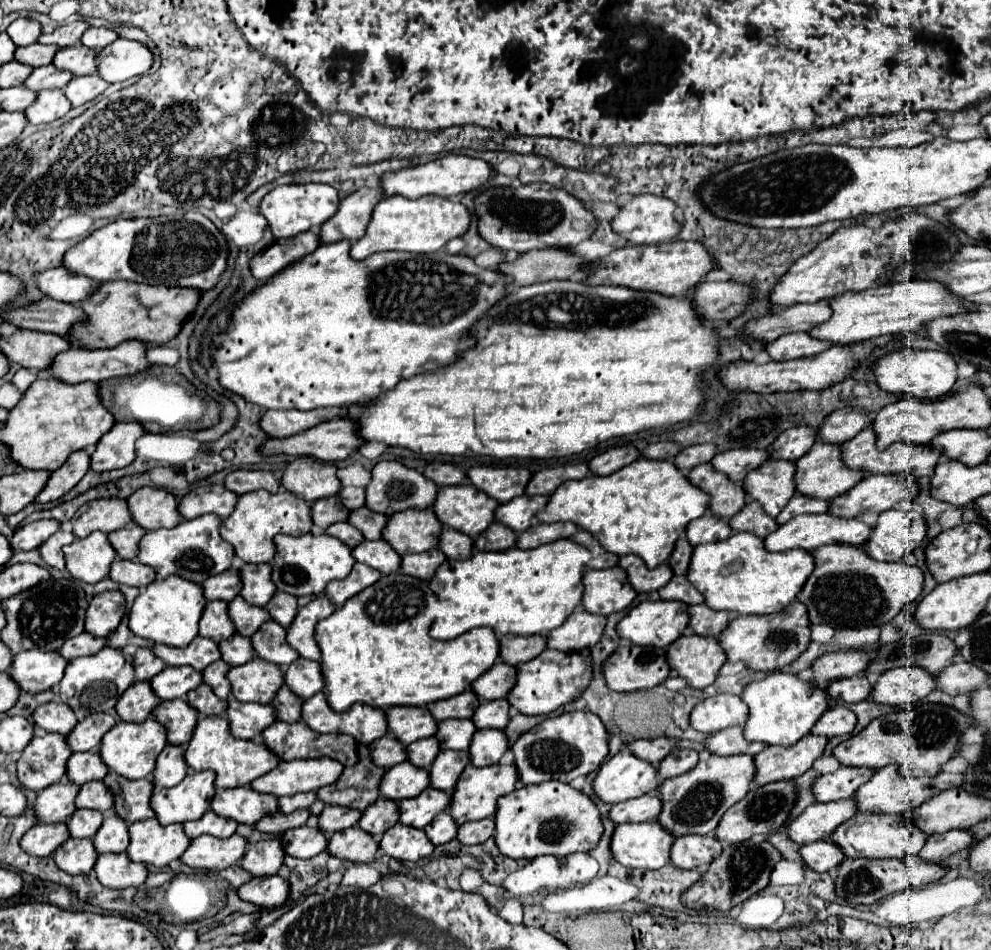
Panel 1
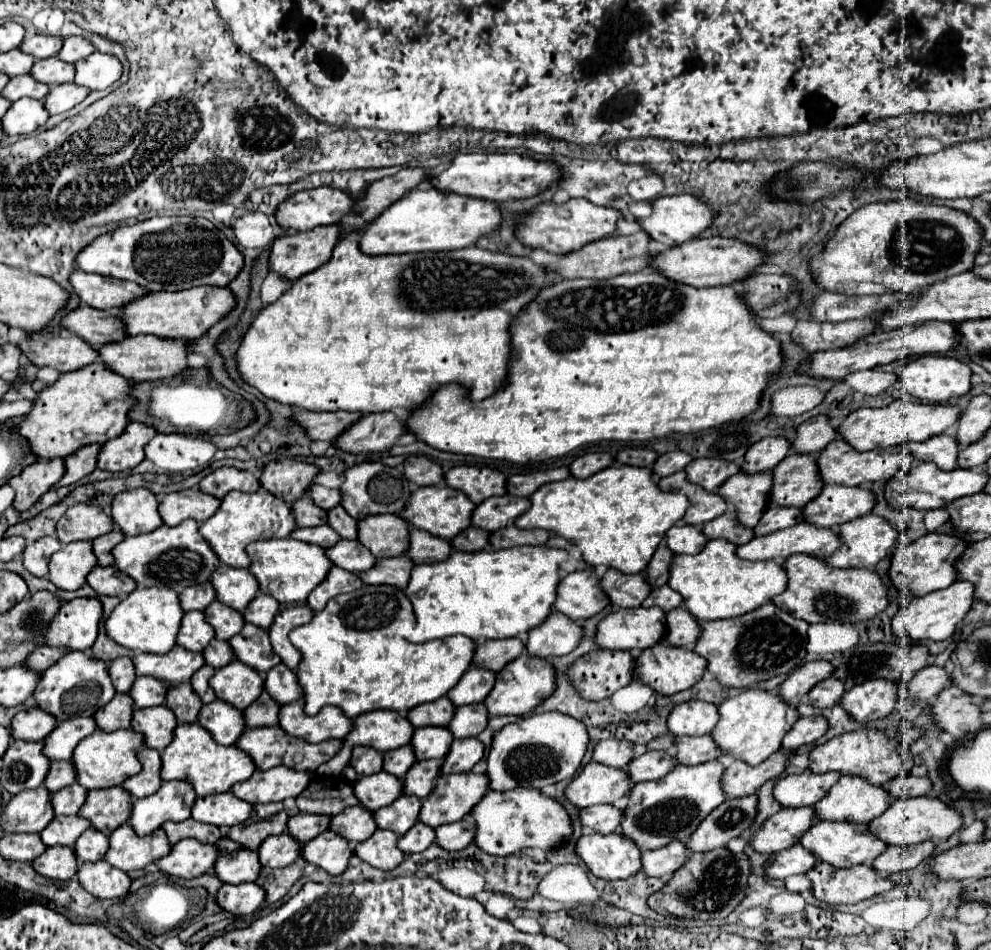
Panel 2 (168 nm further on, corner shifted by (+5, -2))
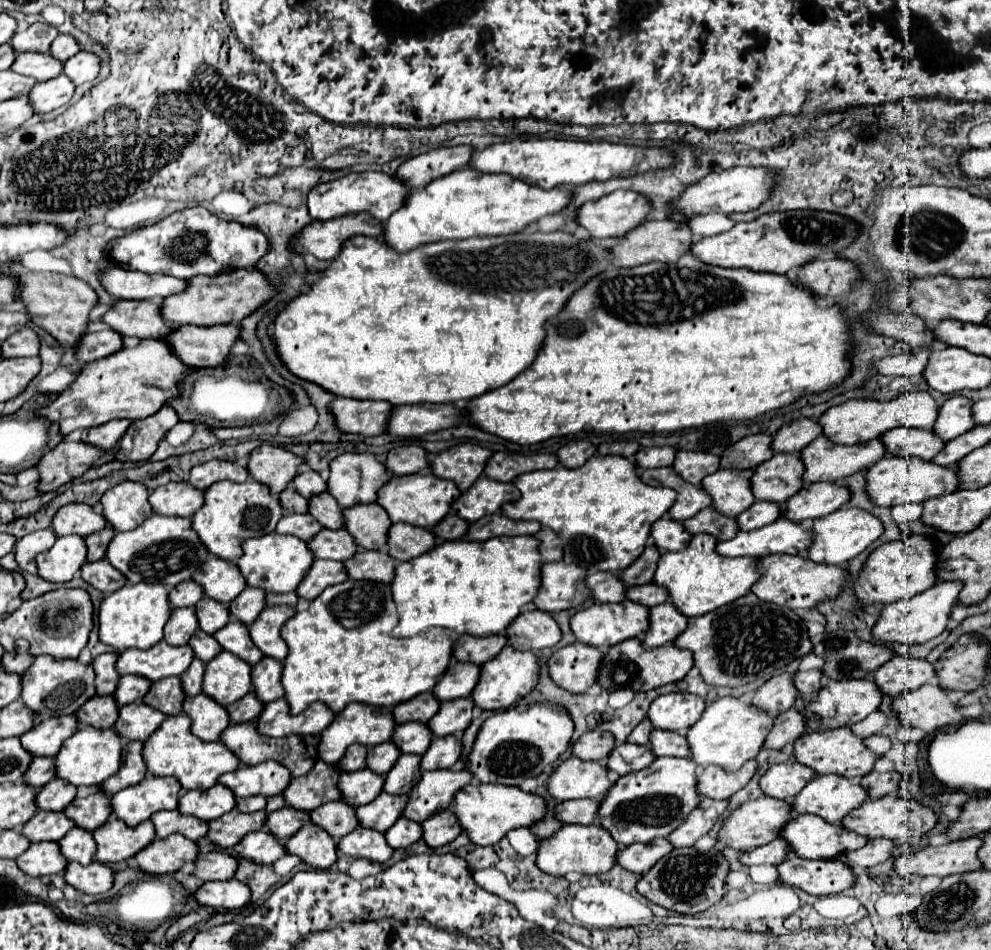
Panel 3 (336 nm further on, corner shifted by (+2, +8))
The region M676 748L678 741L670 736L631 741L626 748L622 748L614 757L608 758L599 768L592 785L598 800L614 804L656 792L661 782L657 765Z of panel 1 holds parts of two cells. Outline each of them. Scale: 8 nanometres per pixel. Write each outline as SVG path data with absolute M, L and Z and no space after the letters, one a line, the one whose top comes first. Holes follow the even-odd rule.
M670 736L656 737L651 739L639 739L631 741L626 748L646 762L658 765L660 760L678 748L678 741Z
M622 748L603 762L592 786L598 800L614 804L656 792L661 782L658 774L656 764Z

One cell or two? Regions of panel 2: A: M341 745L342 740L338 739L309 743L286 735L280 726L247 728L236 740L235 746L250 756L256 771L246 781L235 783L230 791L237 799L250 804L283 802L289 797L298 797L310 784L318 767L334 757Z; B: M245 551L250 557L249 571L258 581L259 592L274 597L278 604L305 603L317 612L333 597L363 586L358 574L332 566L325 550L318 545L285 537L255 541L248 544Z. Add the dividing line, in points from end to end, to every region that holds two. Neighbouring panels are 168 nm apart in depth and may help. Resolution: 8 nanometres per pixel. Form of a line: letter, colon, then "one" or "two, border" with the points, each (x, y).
A: two, border (256, 770), (265, 770), (271, 766), (282, 764), (295, 770), (310, 772), (313, 775)
B: two, border (333, 566), (307, 595), (305, 602)

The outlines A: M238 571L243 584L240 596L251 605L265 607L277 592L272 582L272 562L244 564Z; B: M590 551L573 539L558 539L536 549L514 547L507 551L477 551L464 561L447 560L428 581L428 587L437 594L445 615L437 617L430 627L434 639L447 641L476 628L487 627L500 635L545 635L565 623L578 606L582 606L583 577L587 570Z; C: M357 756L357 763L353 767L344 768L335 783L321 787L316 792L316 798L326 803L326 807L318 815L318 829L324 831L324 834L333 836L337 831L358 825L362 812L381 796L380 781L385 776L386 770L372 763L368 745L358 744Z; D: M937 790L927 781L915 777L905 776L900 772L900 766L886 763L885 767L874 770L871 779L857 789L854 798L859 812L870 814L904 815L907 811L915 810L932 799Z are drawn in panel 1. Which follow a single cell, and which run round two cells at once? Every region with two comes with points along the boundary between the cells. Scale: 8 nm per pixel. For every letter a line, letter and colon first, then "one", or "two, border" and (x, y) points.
A: one
B: one
C: two, border (326, 804), (346, 806), (362, 811)
D: one

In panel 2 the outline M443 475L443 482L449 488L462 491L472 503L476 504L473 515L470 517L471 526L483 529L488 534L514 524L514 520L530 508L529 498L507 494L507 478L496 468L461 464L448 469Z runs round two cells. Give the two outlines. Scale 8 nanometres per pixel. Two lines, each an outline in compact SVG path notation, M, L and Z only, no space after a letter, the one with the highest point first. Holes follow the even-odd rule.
M461 464L448 469L443 475L443 482L449 488L462 491L476 505L492 496L507 494L507 478L496 468Z
M510 494L492 496L476 505L470 517L471 526L490 534L514 524L514 520L529 508L529 498Z

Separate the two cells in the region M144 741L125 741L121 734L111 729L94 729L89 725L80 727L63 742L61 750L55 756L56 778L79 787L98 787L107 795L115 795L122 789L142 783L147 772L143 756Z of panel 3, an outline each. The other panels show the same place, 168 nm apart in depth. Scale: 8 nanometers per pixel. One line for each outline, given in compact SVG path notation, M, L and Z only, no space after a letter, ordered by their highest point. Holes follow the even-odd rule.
M89 725L80 727L71 737L63 742L61 750L55 756L56 778L65 779L65 782L79 787L98 787L121 768L124 756L125 739L121 734L111 729L94 729Z
M125 741L124 756L120 770L117 771L117 774L112 775L112 778L101 783L98 789L112 796L118 791L122 791L122 789L142 783L148 774L143 750L144 741Z

